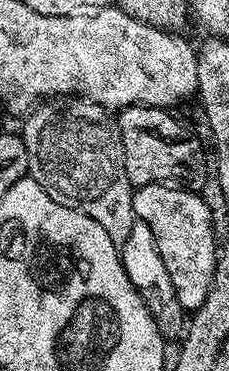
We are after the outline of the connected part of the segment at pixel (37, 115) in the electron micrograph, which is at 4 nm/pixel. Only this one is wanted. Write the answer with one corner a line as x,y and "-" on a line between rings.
80,96
49,98
38,103
24,120
19,135
27,150
27,175
39,182
52,200
79,206
99,226
113,222
115,216
127,216
135,188
127,178
123,138
110,109

